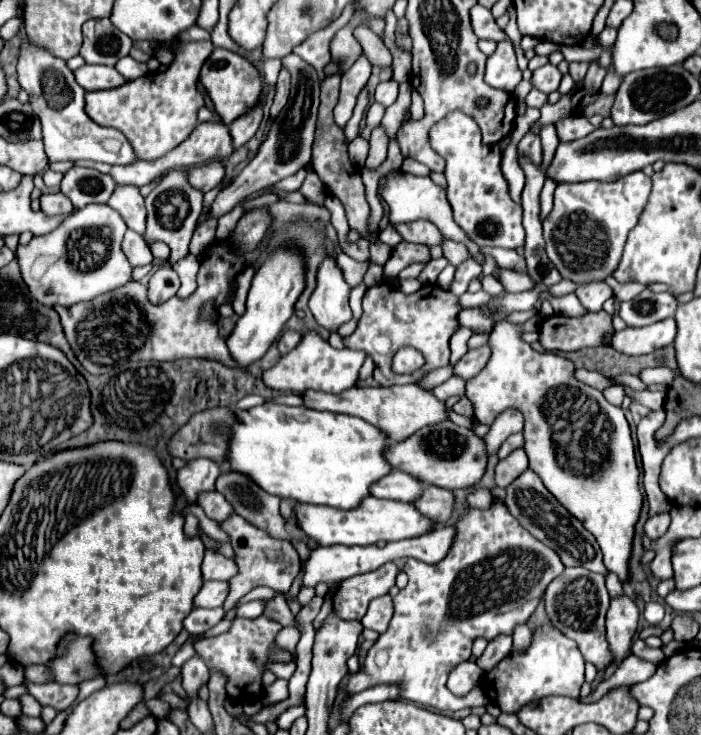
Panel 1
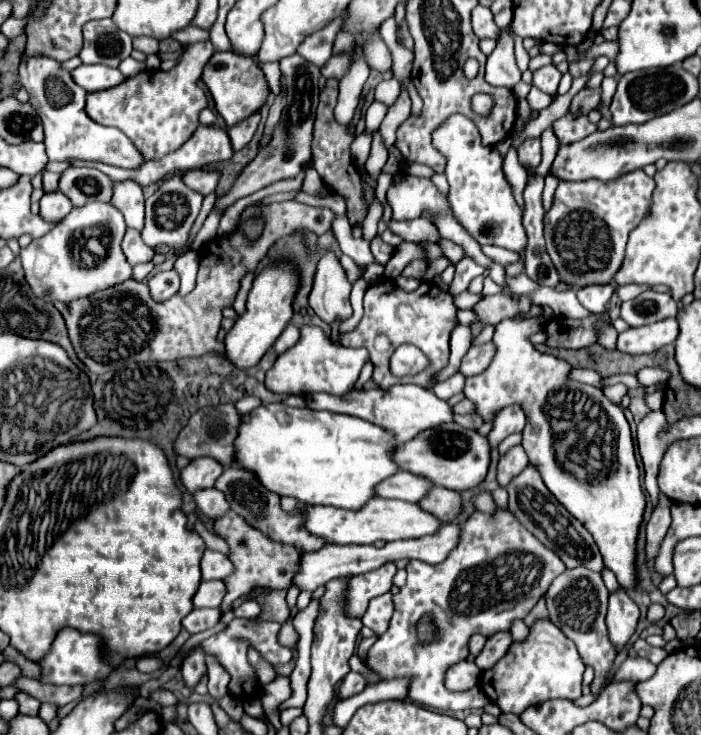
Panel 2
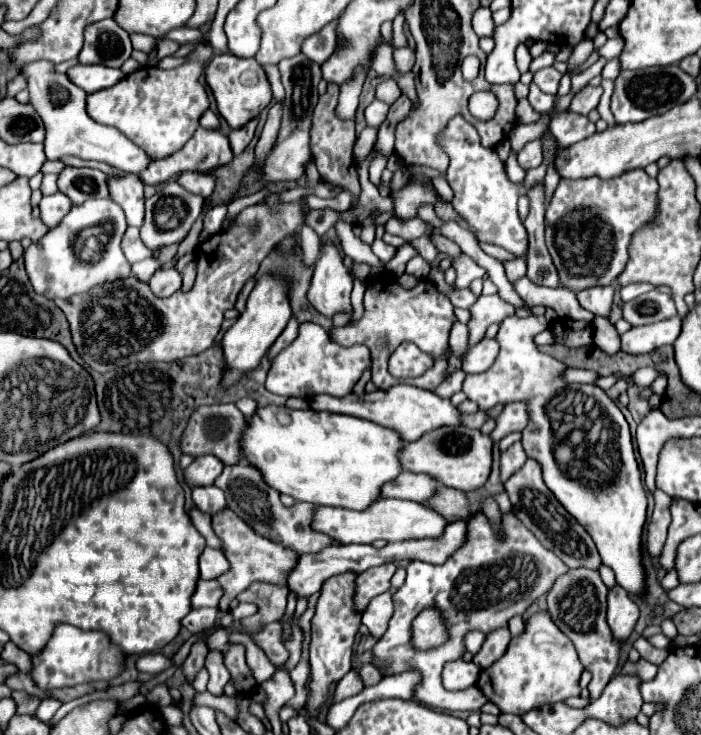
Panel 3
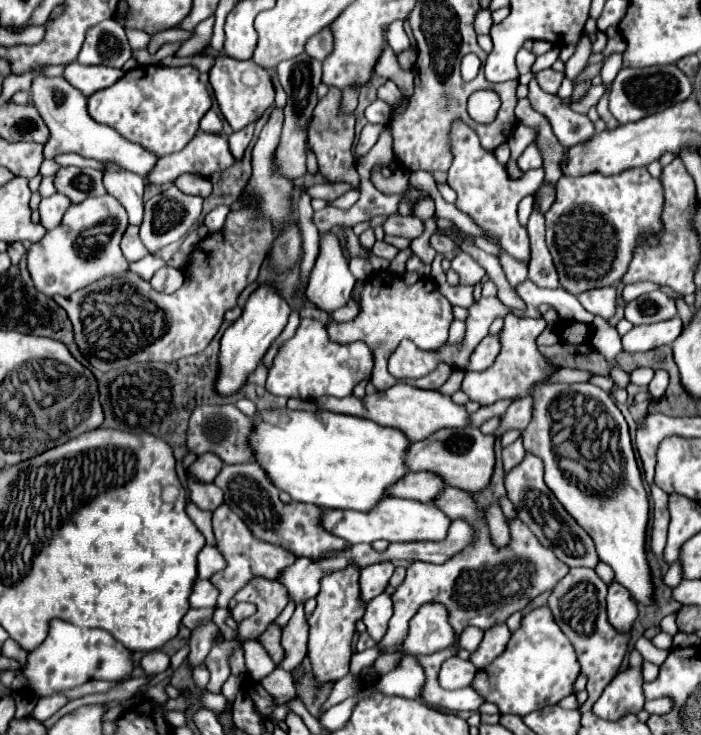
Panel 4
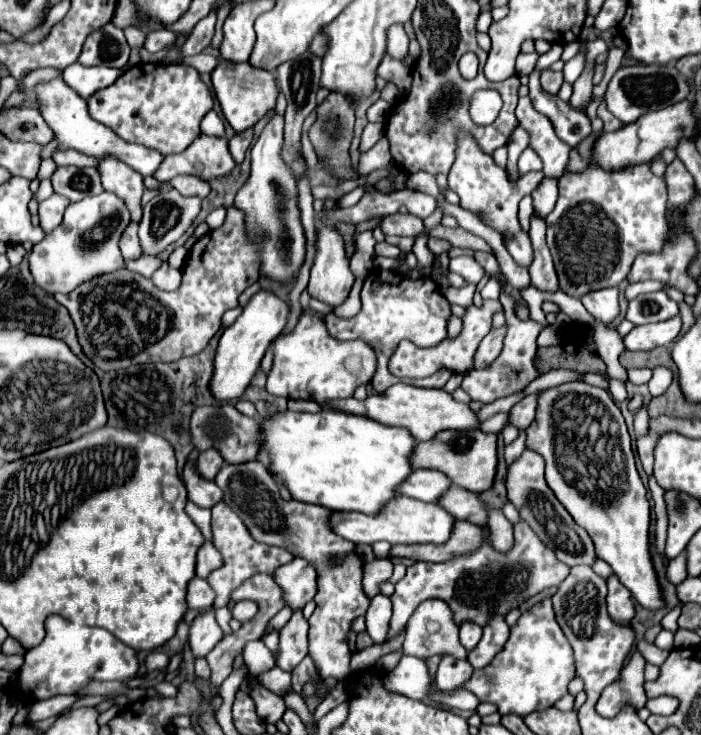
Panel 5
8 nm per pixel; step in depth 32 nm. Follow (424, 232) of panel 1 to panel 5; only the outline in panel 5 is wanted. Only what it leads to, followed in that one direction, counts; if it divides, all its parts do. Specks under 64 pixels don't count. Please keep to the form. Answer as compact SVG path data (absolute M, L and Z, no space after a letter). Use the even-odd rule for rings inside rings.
M392 214L382 218L382 230L384 234L396 234L396 236L420 236L424 230L424 224L420 218L412 214Z

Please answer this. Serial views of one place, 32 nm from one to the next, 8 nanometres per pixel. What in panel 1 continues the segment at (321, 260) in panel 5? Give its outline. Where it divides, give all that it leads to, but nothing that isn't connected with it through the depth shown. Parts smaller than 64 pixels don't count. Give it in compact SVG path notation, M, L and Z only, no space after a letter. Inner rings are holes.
M332 256L324 258L318 270L318 286L310 298L310 310L320 328L336 332L352 318L348 306L350 286L346 284L342 270Z

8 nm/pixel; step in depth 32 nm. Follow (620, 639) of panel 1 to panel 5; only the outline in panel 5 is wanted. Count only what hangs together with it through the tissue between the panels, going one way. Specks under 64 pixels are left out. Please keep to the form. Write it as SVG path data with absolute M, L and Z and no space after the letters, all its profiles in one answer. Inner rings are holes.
M614 576L608 578L608 614L616 624L628 626L636 614L634 610L634 602L632 602L632 594L628 592L628 588L624 588Z

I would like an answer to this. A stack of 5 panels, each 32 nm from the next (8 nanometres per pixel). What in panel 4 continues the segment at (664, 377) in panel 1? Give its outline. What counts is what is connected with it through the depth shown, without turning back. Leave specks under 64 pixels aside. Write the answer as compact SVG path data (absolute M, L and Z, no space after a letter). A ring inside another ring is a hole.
M638 368L636 372L630 374L630 382L638 384L638 386L648 386L652 378L654 378L654 370L652 368Z

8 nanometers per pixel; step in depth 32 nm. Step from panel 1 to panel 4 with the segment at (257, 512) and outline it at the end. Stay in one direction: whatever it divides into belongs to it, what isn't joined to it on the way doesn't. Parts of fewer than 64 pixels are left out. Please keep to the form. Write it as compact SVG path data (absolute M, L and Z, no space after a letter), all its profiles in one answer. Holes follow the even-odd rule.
M256 462L224 466L222 472L216 476L214 484L224 490L226 504L248 524L248 528L252 528L256 536L288 548L296 556L308 556L318 560L326 550L346 548L342 540L336 540L336 536L328 536L328 532L320 532L320 528L316 528L316 512L320 512L320 508L302 502L282 504L282 500L278 498L278 488L272 486L268 476L264 476L260 464Z

